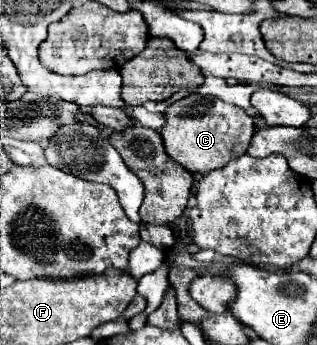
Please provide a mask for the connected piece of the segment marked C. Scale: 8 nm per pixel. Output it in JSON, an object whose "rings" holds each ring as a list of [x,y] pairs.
{"rings":[[[190,93],[166,109],[164,121],[160,129],[164,149],[172,161],[190,173],[208,173],[216,167],[224,167],[228,161],[246,153],[254,135],[254,119],[244,109],[224,103],[214,95]]]}

